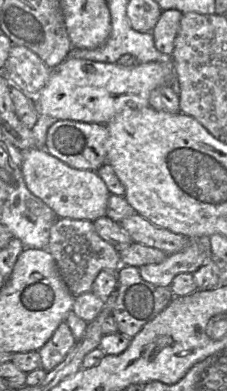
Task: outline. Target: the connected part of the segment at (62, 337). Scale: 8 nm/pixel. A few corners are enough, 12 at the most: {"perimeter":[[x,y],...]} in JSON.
{"perimeter":[[66,320],[37,352],[49,372],[60,364],[76,340]]}

